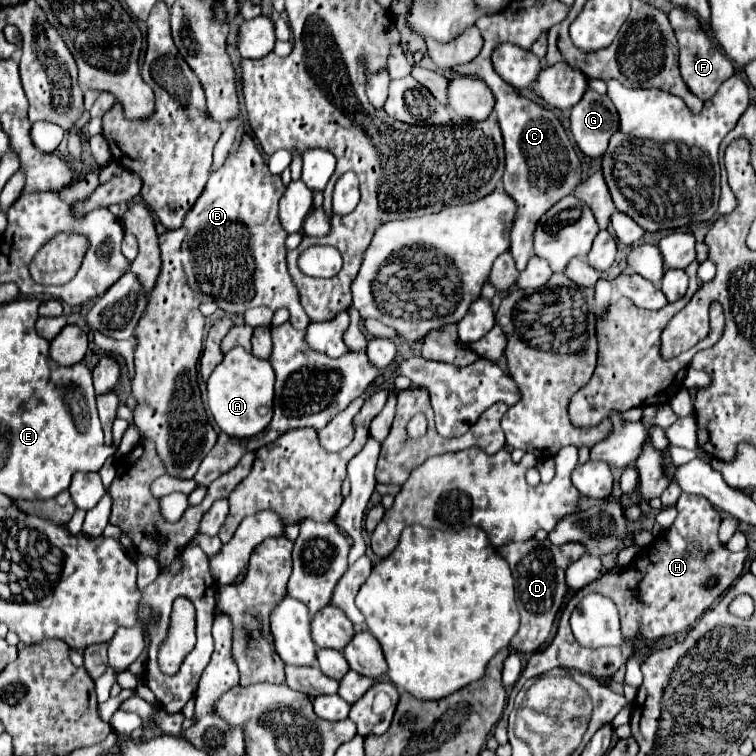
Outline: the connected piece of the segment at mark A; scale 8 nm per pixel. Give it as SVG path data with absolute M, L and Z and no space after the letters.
M241 346L229 350L207 380L209 410L217 426L235 438L253 438L263 432L273 416L273 384L275 376L269 360L259 360Z

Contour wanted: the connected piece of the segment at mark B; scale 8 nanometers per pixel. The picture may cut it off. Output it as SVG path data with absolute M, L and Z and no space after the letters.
M243 134L237 146L227 154L221 168L211 172L201 196L193 204L191 212L185 216L185 224L179 230L165 232L159 236L161 246L161 274L145 314L137 324L139 346L135 348L135 380L133 380L133 398L137 402L133 410L133 422L137 424L141 436L151 438L157 444L159 458L165 462L167 474L175 478L193 478L195 470L201 464L201 458L207 456L211 446L217 442L217 432L209 424L207 412L201 402L201 390L197 382L197 362L203 350L203 326L205 318L199 312L199 304L215 302L227 314L243 314L249 308L267 306L271 310L287 308L291 314L291 324L297 330L305 330L309 318L297 296L297 286L287 270L287 232L279 222L279 200L285 192L281 176L273 176L257 150L251 136Z

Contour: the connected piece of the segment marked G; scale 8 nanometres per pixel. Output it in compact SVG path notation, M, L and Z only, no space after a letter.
M587 90L571 110L569 122L577 146L589 158L603 156L611 134L619 128L619 116L609 96L599 96L593 90Z

